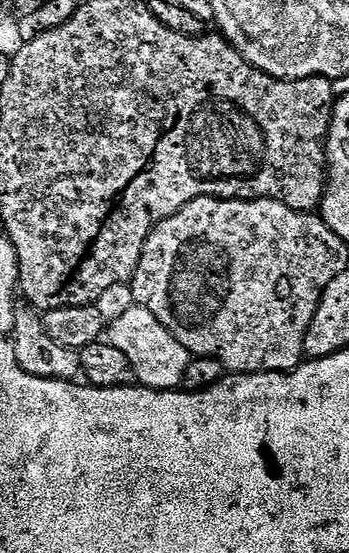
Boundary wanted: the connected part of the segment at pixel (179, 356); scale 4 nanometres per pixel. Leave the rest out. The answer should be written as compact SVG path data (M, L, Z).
M135 304L124 316L110 320L108 341L128 356L139 385L153 390L177 390L182 386L192 355L160 320L156 320L156 316L152 316L152 312L148 312L148 308Z

